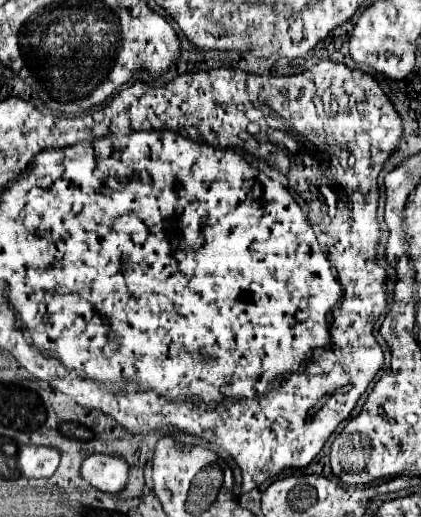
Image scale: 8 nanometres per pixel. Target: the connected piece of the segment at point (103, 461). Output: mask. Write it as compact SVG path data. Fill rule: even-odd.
M90 455L82 463L82 477L96 489L106 493L118 493L128 481L128 463L124 457Z

